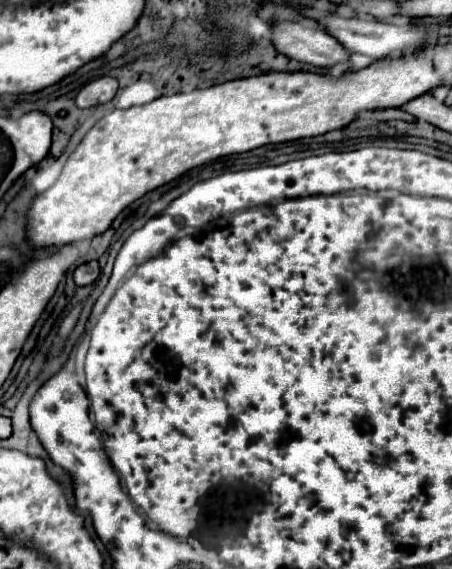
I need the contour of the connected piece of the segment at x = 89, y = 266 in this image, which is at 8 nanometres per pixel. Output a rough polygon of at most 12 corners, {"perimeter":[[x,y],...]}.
{"perimeter":[[98,261],[76,267],[78,287],[90,285],[100,273]]}

